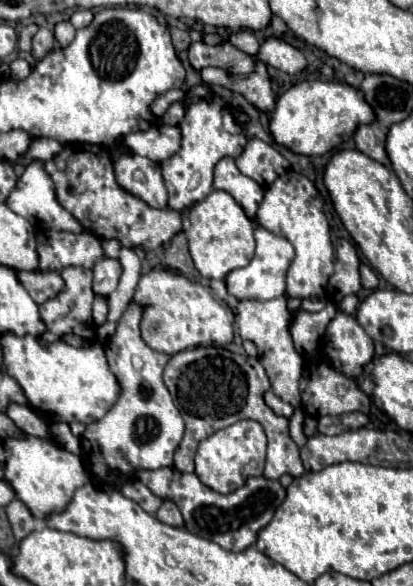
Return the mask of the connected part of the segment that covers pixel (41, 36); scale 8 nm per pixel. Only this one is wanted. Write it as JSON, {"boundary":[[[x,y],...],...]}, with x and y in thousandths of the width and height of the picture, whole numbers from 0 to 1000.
{"boundary":[[[97,48],[77,68],[77,96],[82,102],[102,102],[111,92],[131,85],[131,58],[116,48]]]}

